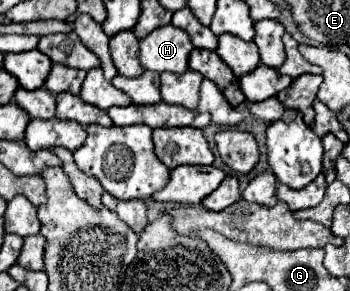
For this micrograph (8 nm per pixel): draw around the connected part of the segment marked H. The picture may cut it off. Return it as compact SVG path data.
M168 24L156 28L140 40L140 64L144 70L162 73L184 73L188 67L188 56L194 50L190 36Z

